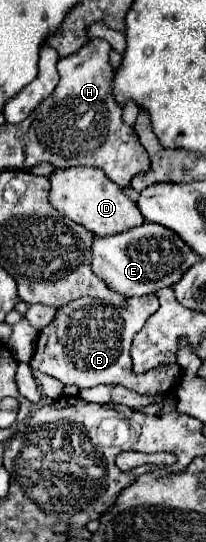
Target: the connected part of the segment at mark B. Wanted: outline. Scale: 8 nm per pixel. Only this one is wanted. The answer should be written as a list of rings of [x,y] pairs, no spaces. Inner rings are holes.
[[[154,294],[128,298],[126,306],[106,306],[100,298],[78,298],[56,310],[54,320],[40,330],[36,352],[30,366],[42,374],[48,374],[62,384],[76,384],[78,388],[92,388],[98,384],[120,384],[138,394],[164,394],[174,390],[180,380],[182,368],[178,364],[154,368],[146,374],[132,372],[130,356],[130,330],[146,322],[146,314],[158,308]]]

